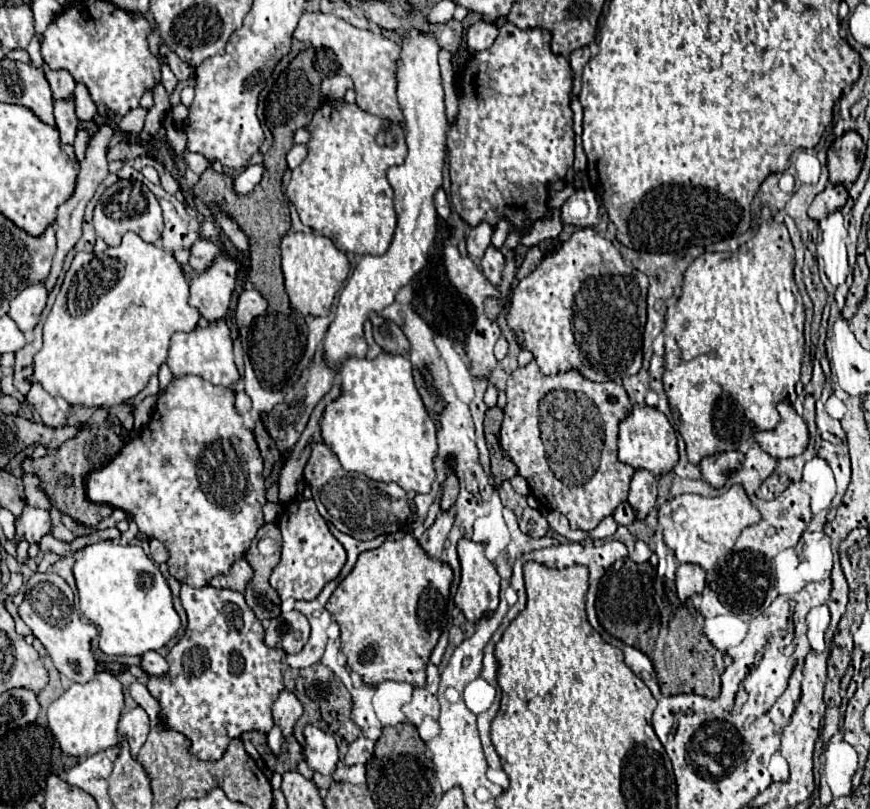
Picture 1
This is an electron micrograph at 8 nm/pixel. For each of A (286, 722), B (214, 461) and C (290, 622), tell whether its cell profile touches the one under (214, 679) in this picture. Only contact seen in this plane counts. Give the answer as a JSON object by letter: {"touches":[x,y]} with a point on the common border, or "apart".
{"A":{"touches":[272,705]},"B":{"touches":[194,587]},"C":{"touches":[270,646]}}

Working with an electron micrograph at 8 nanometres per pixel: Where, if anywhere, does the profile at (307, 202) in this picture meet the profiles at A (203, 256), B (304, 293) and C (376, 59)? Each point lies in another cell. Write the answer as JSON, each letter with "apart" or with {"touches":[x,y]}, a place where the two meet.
{"A":"apart","B":{"touches":[329,238]},"C":{"touches":[377,115]}}

